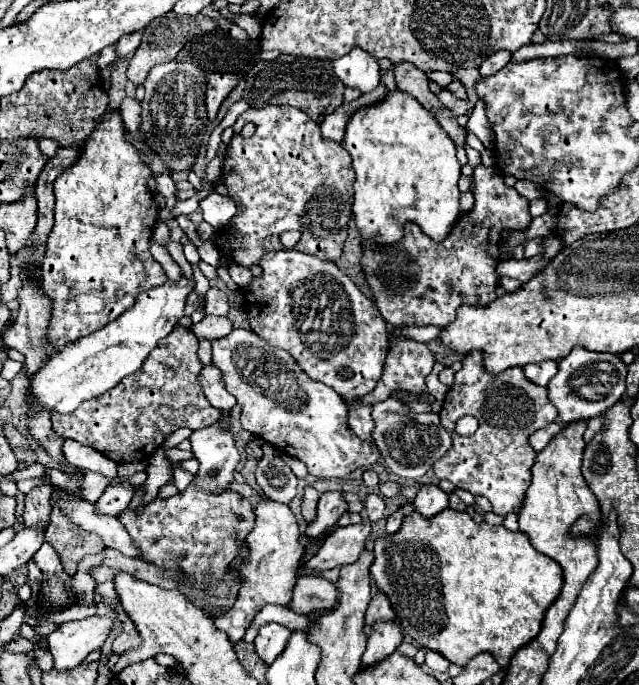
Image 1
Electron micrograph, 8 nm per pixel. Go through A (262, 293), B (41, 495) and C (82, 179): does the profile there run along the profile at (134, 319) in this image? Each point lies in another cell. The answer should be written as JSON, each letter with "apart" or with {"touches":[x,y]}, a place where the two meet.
{"A":"apart","B":"apart","C":{"touches":[113,319]}}

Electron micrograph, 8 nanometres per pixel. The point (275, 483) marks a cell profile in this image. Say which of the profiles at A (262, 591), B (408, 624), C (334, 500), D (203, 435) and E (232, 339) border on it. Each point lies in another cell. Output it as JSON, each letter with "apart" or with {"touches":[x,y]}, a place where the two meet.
{"A":{"touches":[275,499]},"B":"apart","C":"apart","D":"apart","E":{"touches":[271,446]}}

